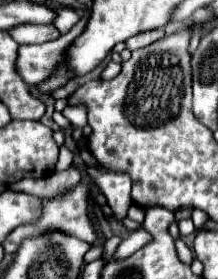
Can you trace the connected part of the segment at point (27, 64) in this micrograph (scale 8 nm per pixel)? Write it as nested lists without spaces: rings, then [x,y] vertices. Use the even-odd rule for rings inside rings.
[[[83,16],[83,22],[75,24],[69,34],[59,36],[53,42],[21,44],[17,50],[17,74],[21,74],[21,78],[25,78],[25,82],[29,84],[39,84],[49,78],[53,74],[53,68],[61,60],[61,52],[81,34],[85,22],[87,16]]]

